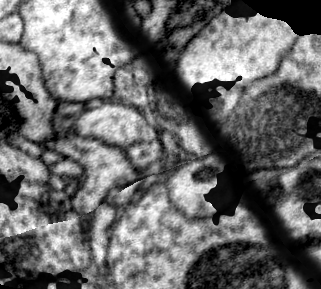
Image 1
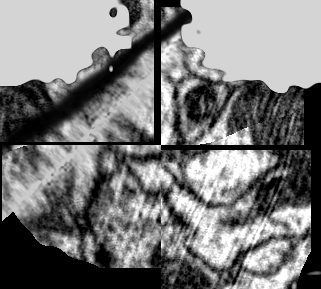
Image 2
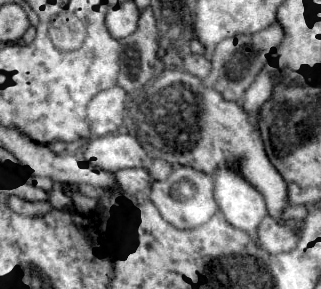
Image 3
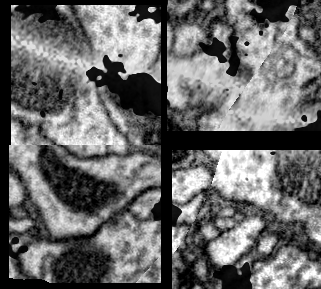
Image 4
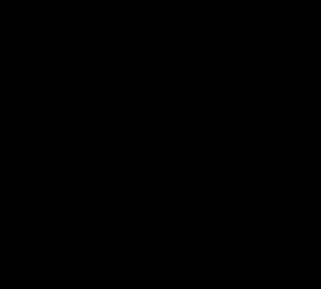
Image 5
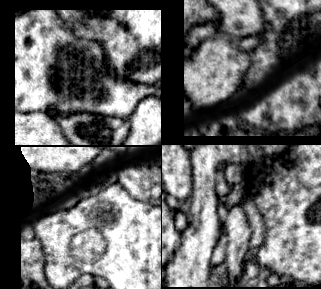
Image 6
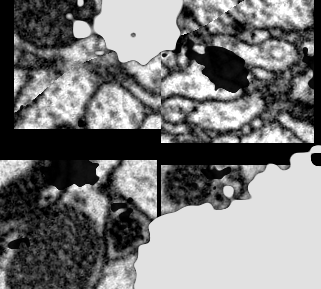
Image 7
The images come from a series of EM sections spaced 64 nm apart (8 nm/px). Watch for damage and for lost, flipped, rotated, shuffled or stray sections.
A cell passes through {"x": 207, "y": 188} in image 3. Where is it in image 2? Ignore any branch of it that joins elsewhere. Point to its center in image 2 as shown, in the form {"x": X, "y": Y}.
{"x": 160, "y": 179}

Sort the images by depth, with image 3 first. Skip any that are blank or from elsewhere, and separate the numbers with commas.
3, 6, 1, 7, 2, 4

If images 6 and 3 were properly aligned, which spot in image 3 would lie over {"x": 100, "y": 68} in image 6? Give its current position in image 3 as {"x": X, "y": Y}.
{"x": 293, "y": 93}

